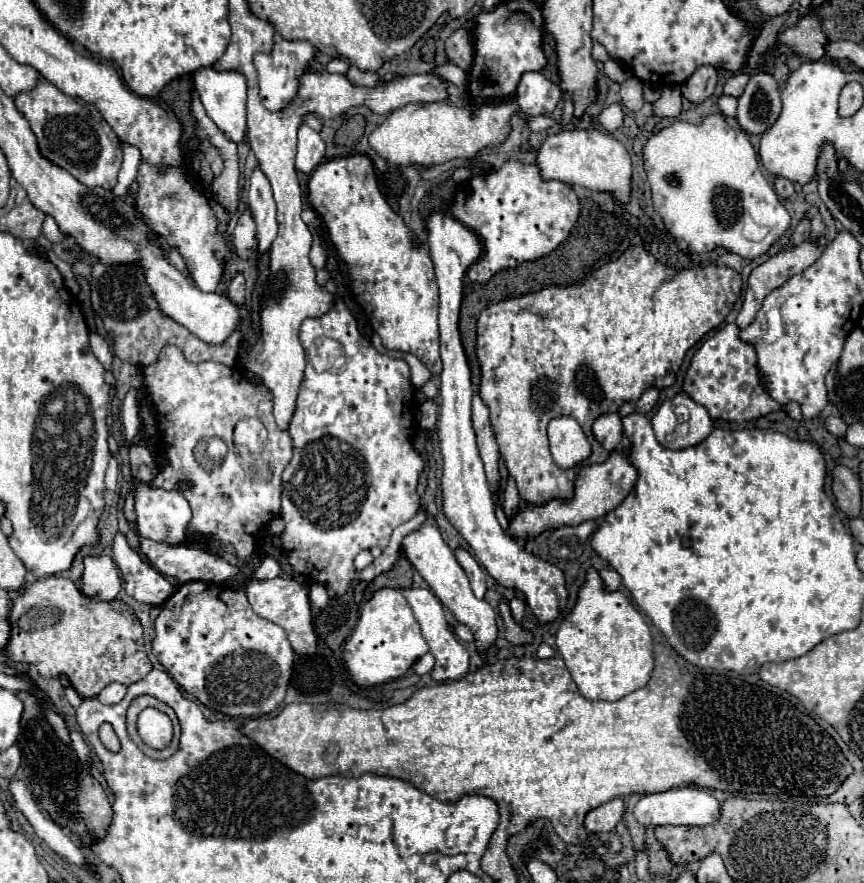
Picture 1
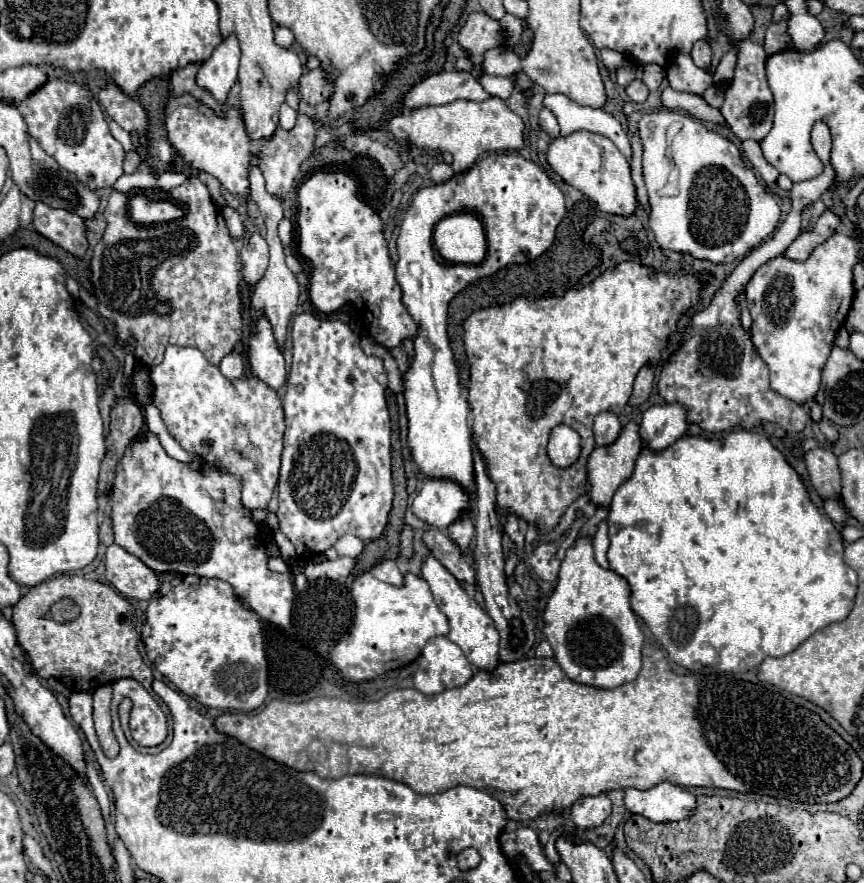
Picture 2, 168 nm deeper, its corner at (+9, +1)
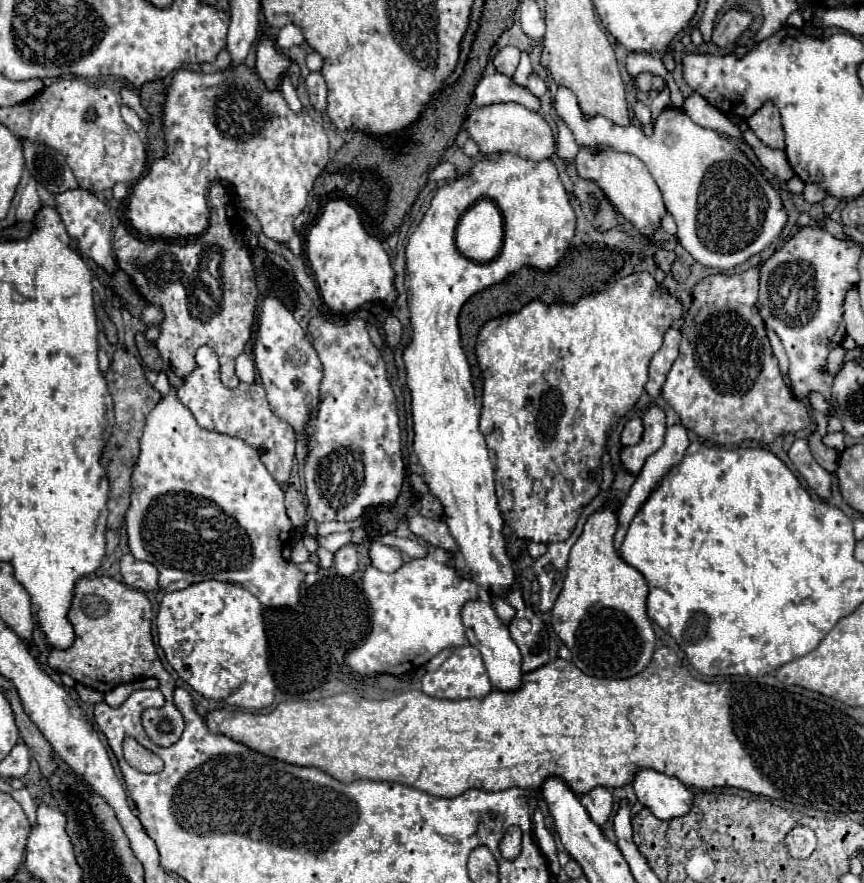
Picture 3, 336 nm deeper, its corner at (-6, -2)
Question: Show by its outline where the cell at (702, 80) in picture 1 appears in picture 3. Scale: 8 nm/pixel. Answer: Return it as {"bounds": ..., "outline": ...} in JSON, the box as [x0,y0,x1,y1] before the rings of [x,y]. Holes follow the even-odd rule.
{"bounds":[713,9,751,49],"outline":[[[731,9],[721,17],[721,21],[715,25],[713,31],[713,45],[717,49],[723,49],[737,41],[737,37],[745,31],[745,27],[751,23],[751,15],[739,9]]]}

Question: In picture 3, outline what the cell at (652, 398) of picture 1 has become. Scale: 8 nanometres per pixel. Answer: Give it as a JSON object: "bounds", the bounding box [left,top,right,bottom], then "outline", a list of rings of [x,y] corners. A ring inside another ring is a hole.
{"bounds":[645,329,681,399],"outline":[[[669,329],[665,333],[663,347],[653,355],[651,365],[649,365],[649,381],[645,385],[645,391],[649,393],[651,399],[655,399],[655,397],[661,395],[667,371],[671,369],[671,363],[679,355],[679,343],[681,343],[681,333],[677,329]]]}

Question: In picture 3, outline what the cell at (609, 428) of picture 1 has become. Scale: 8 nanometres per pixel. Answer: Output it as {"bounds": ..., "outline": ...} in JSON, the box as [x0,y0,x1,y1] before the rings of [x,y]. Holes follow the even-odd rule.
{"bounds":[621,417,643,445],"outline":[[[639,417],[629,419],[621,431],[621,445],[637,445],[641,441],[641,433],[643,433],[641,419]]]}

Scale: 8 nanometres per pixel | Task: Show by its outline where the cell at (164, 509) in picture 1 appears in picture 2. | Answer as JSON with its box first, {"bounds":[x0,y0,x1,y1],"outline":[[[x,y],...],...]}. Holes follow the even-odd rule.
{"bounds":[112,430,294,628],"outline":[[[148,430],[142,438],[132,442],[116,468],[116,480],[112,488],[112,524],[116,544],[140,558],[158,576],[176,572],[180,576],[196,574],[206,578],[220,578],[234,586],[238,598],[260,618],[280,628],[290,626],[294,602],[292,576],[278,574],[268,568],[266,548],[258,542],[260,524],[252,520],[252,510],[242,504],[240,476],[222,468],[214,468],[202,460],[178,462],[166,454],[158,436]]]}

